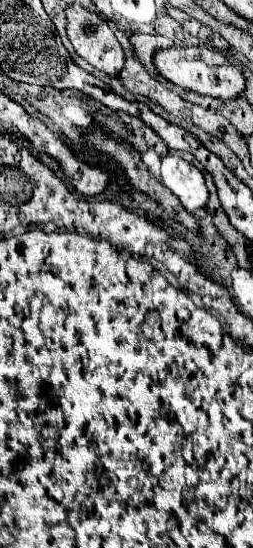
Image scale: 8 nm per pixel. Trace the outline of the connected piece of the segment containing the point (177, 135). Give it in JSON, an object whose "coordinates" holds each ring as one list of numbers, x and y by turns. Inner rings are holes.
{"coordinates":[[148,107,146,113,142,111,142,119,144,119,144,123,148,123,148,125,162,137,162,141,164,141,170,149,190,151,190,153,196,157,196,147,188,145,188,141,184,139,184,137,186,137,186,131,184,131,184,129,180,129,180,127,174,125,174,123,168,123,164,117,156,115,150,107]]}

